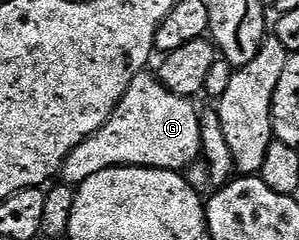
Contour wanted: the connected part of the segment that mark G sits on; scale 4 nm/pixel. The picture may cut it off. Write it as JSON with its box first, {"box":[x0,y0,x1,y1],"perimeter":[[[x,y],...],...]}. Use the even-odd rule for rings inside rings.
{"box":[60,73,201,183],"perimeter":[[[149,73],[137,74],[107,124],[68,154],[60,173],[66,183],[86,182],[95,172],[112,166],[150,166],[181,172],[201,158],[199,110],[190,99],[168,90],[156,73]]]}

